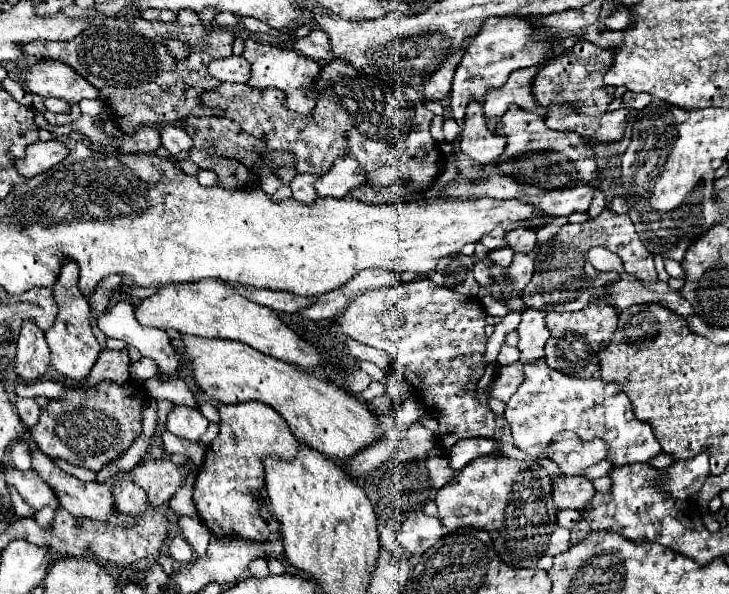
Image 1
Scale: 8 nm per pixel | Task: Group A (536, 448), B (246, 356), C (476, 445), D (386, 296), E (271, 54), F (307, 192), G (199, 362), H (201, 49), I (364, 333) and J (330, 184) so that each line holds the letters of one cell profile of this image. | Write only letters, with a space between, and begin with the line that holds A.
A
B G
C
D I
E
F
H
J

